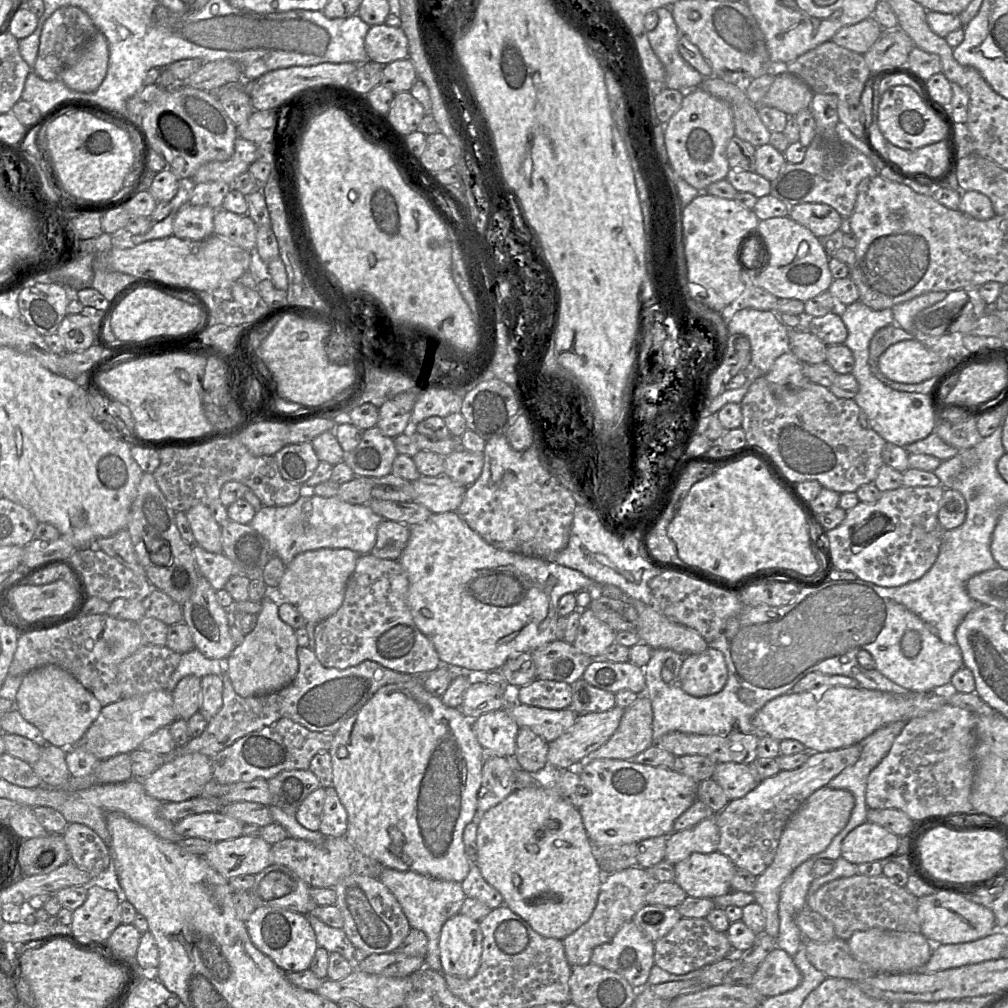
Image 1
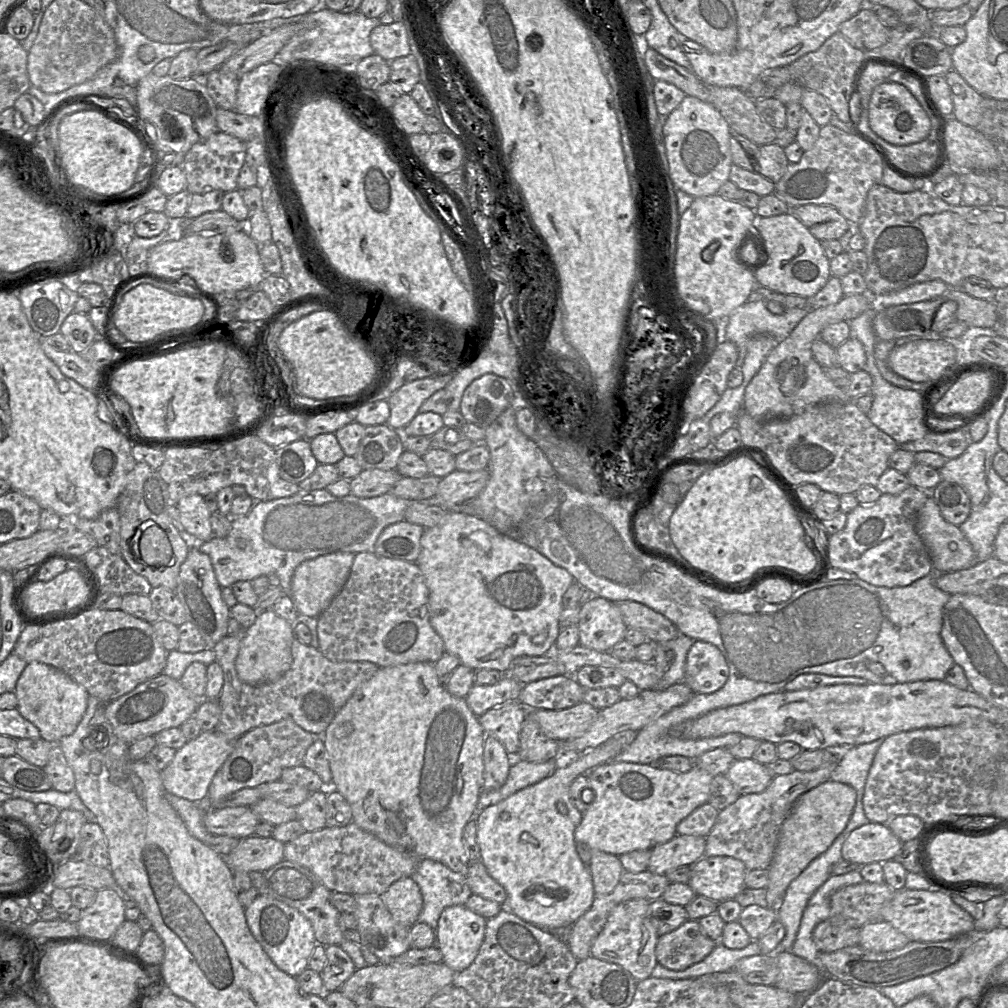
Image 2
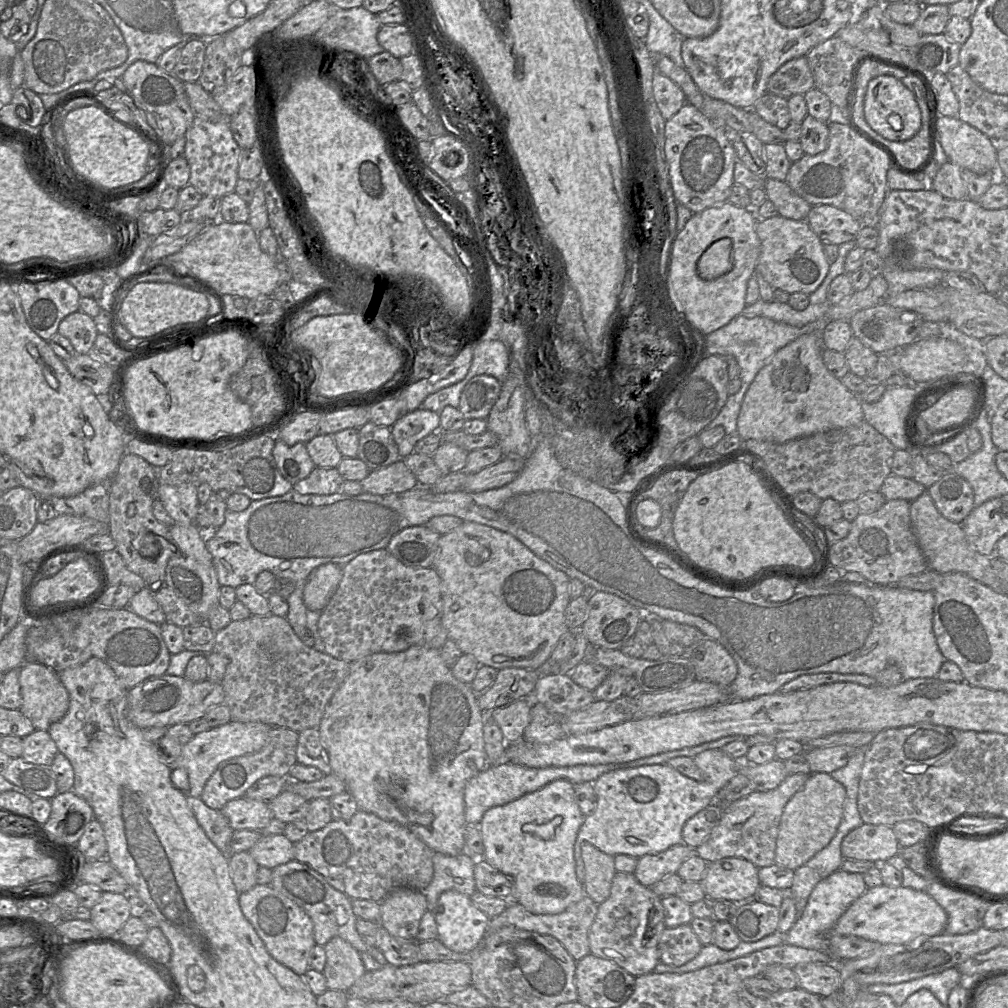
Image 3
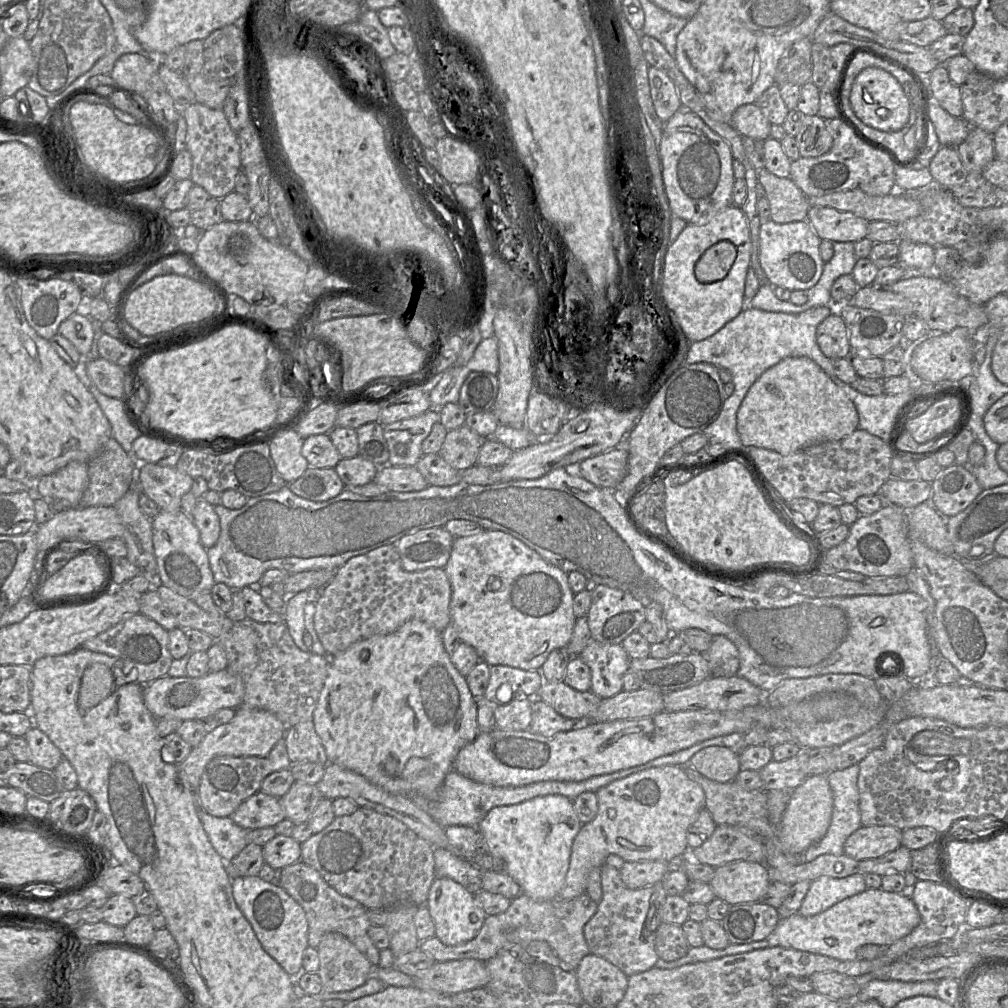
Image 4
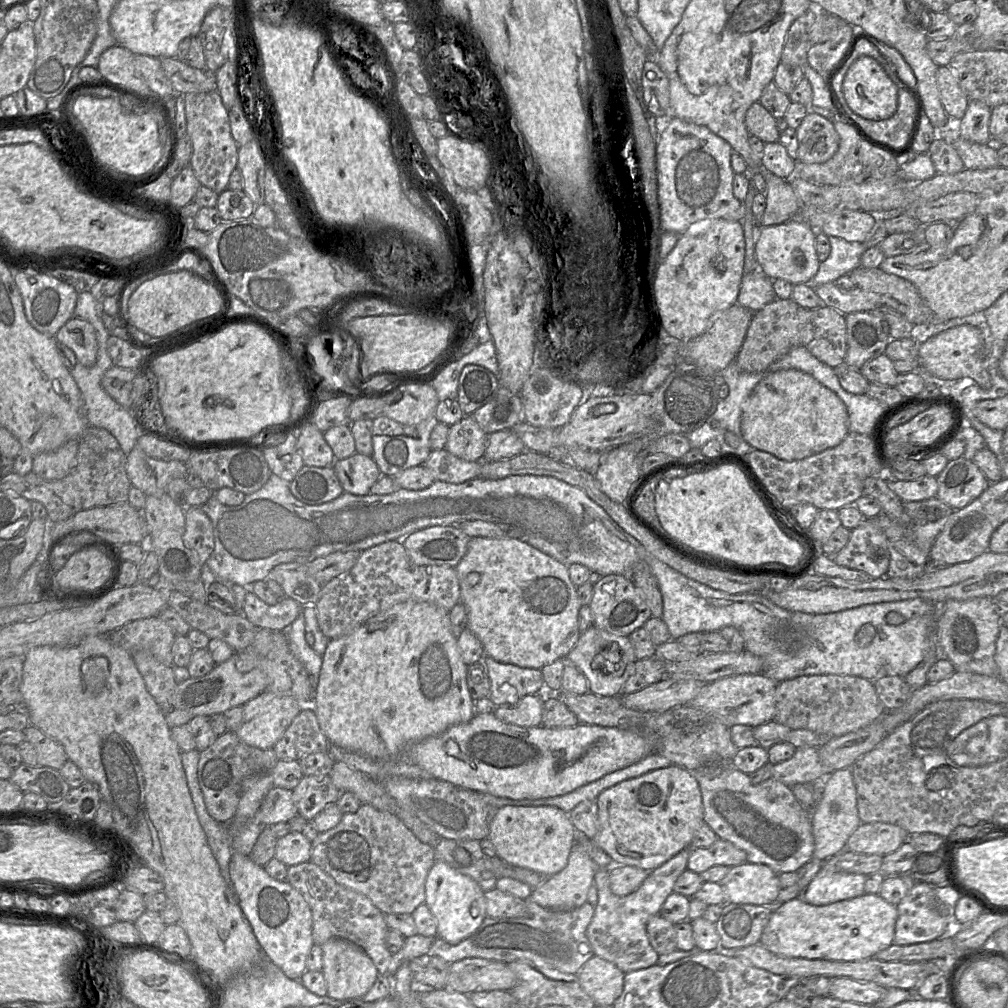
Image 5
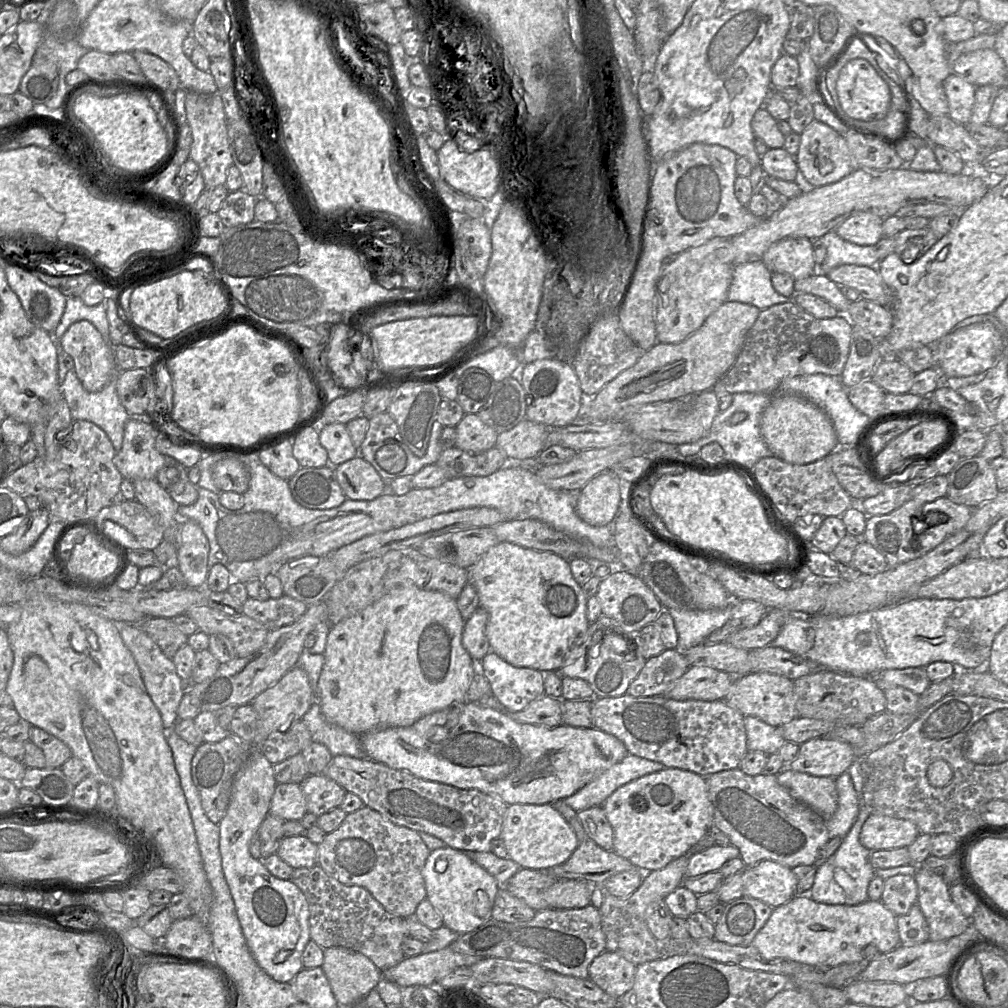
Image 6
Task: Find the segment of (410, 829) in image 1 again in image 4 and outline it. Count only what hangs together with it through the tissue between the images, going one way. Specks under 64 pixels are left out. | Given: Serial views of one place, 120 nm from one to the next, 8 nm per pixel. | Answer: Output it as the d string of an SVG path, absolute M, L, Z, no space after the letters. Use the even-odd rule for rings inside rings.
M411 619L393 633L374 635L360 640L345 651L329 658L328 675L320 692L312 719L315 731L325 749L328 762L356 772L372 784L390 793L400 795L418 794L425 798L436 798L446 775L453 770L453 764L459 751L473 742L480 733L477 721L479 699L472 696L466 678L453 666L450 655L443 646L442 633L420 620Z

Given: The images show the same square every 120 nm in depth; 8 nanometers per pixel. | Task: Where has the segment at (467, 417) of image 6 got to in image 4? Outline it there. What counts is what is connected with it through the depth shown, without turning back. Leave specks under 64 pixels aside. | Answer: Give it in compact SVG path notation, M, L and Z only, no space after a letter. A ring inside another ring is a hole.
M465 424L447 432L438 454L454 469L463 471L476 464L483 438Z

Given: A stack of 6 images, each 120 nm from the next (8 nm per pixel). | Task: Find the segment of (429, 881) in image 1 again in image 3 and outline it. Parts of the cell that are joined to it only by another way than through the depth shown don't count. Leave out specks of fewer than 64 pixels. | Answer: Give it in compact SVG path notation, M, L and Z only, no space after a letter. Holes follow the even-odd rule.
M466 844L464 845L464 852L457 856L448 856L439 852L434 852L434 875L430 884L423 890L428 902L427 910L433 912L440 895L446 891L455 890L469 897L476 892L474 880L475 860L476 859L473 858L471 853L468 851Z

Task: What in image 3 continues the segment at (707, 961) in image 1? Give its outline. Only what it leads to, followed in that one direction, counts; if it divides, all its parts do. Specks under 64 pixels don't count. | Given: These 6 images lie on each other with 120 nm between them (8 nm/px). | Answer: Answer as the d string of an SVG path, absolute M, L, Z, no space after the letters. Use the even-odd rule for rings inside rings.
M690 924L665 928L658 943L659 960L669 966L681 966L695 958L702 946Z

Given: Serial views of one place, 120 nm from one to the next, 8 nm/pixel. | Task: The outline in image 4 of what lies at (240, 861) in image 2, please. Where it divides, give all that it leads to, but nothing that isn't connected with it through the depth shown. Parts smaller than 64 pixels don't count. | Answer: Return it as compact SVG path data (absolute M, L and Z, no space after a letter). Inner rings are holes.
M276 835L262 846L266 864L281 870L301 859L301 844L291 836Z

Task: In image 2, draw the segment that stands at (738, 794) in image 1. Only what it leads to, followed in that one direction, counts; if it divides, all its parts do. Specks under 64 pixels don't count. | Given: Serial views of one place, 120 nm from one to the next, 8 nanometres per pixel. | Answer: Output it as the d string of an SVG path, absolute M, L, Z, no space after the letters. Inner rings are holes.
M752 758L735 759L724 775L740 795L763 792L774 778L766 765Z

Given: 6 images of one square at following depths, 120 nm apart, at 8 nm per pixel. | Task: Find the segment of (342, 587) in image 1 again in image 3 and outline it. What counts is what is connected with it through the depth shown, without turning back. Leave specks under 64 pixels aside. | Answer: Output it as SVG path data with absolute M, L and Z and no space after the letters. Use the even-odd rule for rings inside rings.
M327 563L310 573L303 590L303 602L308 610L321 612L326 607L341 581L342 567Z

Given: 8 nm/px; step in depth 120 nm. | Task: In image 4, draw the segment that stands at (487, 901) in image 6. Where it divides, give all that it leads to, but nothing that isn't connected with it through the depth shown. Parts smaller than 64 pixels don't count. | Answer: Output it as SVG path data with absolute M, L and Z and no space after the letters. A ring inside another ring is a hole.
M436 878L433 881L425 905L435 925L435 936L448 946L464 944L475 938L487 916L475 902L474 895L449 878Z

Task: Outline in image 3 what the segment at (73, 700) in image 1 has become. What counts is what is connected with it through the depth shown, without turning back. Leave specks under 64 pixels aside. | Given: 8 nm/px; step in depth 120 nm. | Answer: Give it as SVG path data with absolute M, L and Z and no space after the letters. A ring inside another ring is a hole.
M24 662L20 668L19 683L22 698L19 710L32 722L35 730L47 731L52 723L65 716L69 708L69 694L55 670L37 662Z

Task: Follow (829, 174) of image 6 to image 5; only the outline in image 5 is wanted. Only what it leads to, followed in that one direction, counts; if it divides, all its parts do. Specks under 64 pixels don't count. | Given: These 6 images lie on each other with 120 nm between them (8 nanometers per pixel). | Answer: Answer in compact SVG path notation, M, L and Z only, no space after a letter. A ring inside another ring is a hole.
M808 112L796 130L798 163L821 164L831 159L839 147L839 135L831 121Z

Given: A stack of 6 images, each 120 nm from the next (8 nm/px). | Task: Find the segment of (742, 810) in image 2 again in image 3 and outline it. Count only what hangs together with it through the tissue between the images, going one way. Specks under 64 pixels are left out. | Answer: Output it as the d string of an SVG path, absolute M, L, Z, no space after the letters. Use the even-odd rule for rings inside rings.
M788 775L779 786L768 791L754 791L733 803L723 805L721 818L709 836L695 849L707 863L728 857L739 857L758 868L775 863L776 842L782 813L788 801L801 790L810 775Z

